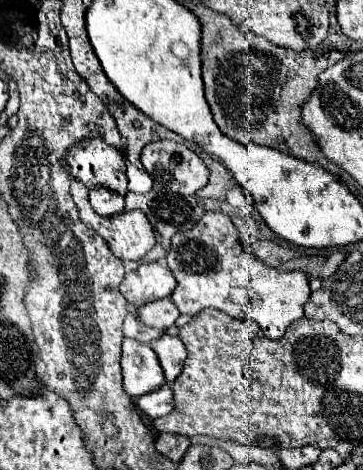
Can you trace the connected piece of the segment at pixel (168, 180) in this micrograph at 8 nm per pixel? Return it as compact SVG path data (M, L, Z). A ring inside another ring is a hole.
M154 141L150 145L144 147L142 151L142 165L148 171L148 175L154 181L154 189L158 191L172 191L172 193L180 193L180 195L192 195L196 193L200 187L204 187L208 183L208 167L204 165L204 161L186 145L176 143L176 141Z

